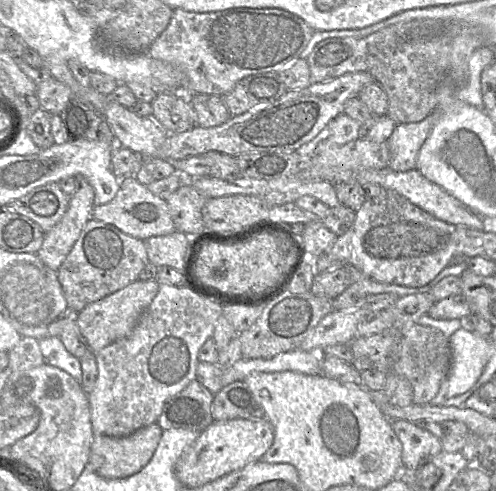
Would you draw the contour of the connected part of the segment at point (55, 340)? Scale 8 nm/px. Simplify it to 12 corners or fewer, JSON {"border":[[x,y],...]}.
{"border":[[58,336],[40,339],[46,364],[67,372],[81,384],[80,360]]}

